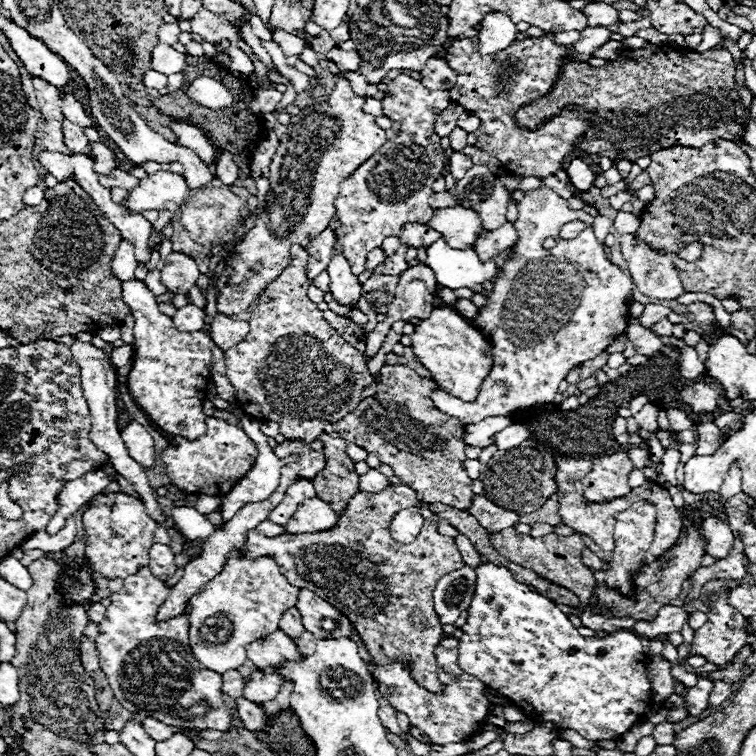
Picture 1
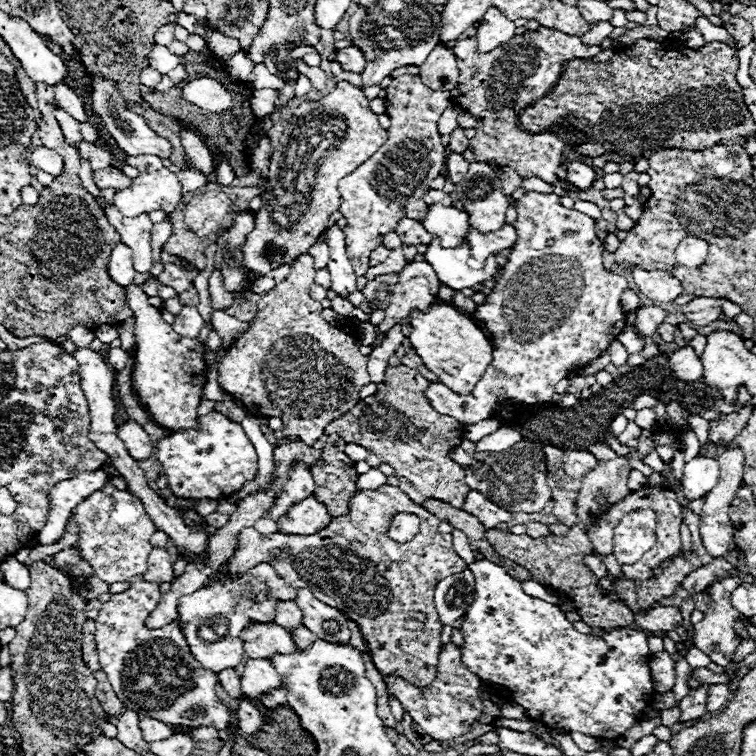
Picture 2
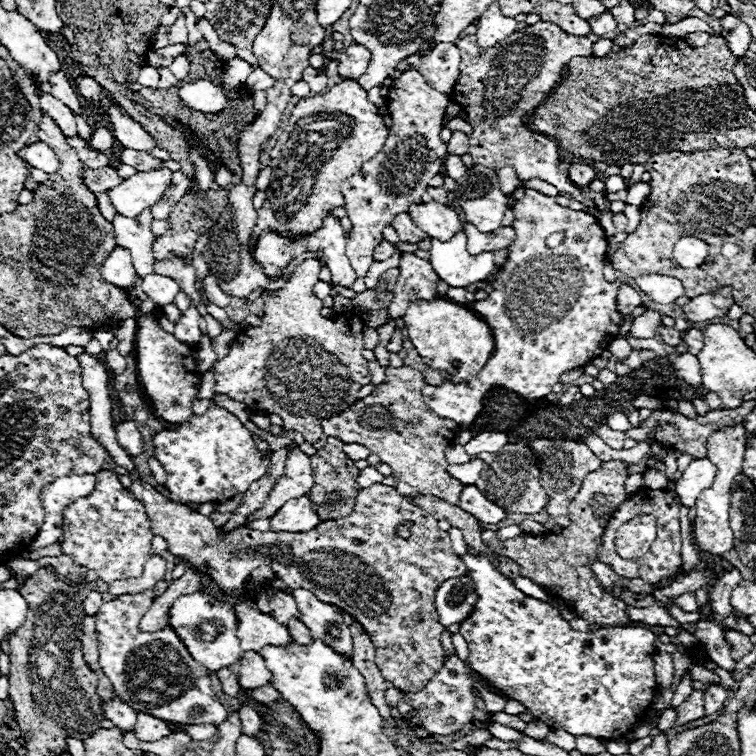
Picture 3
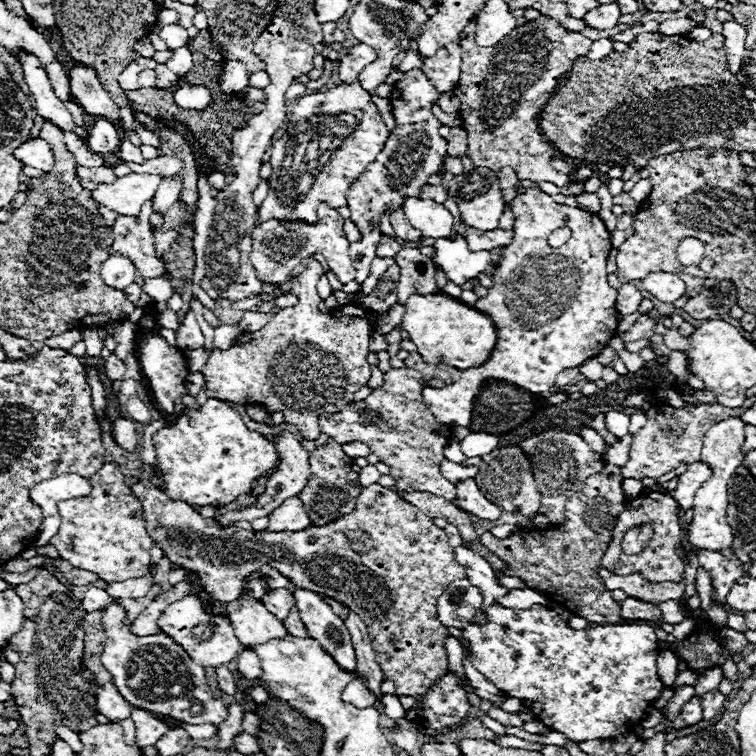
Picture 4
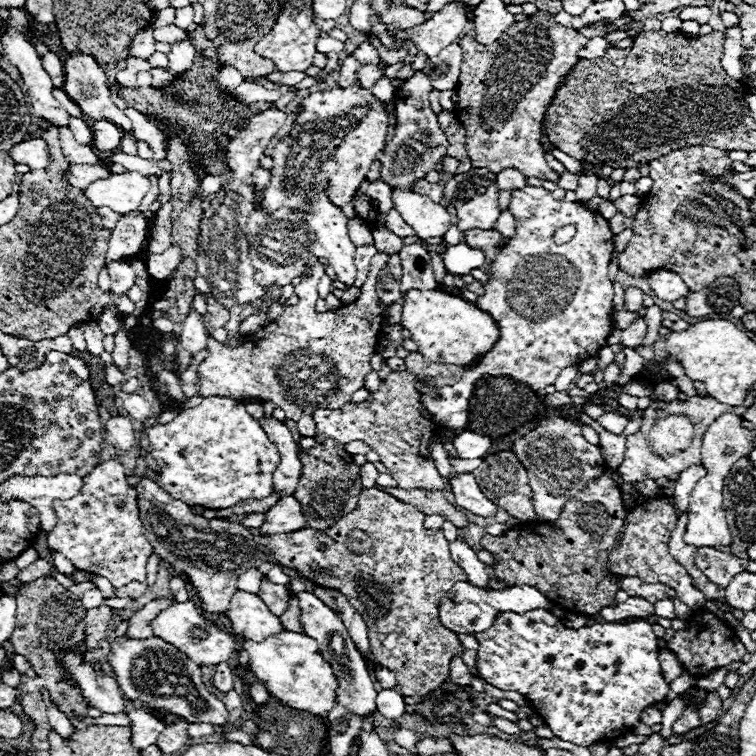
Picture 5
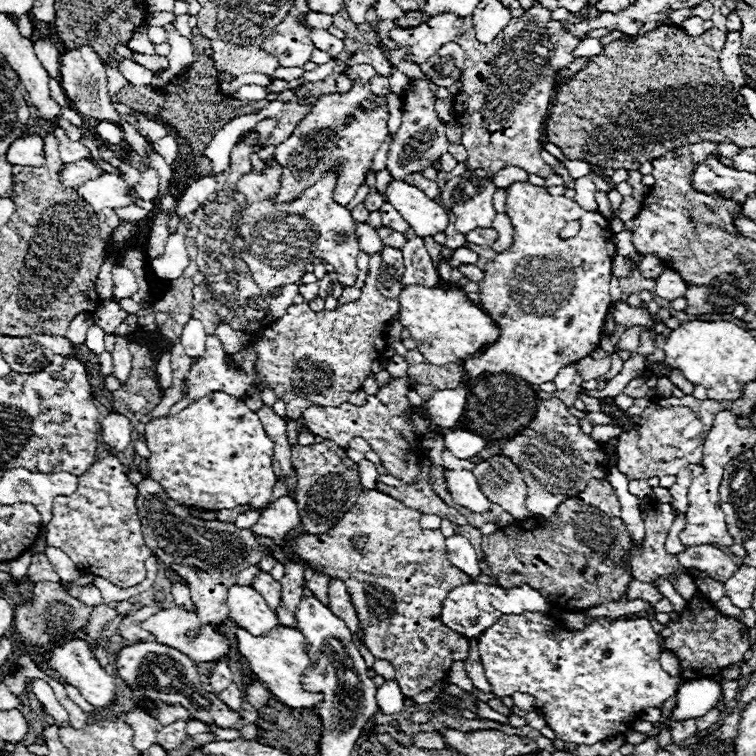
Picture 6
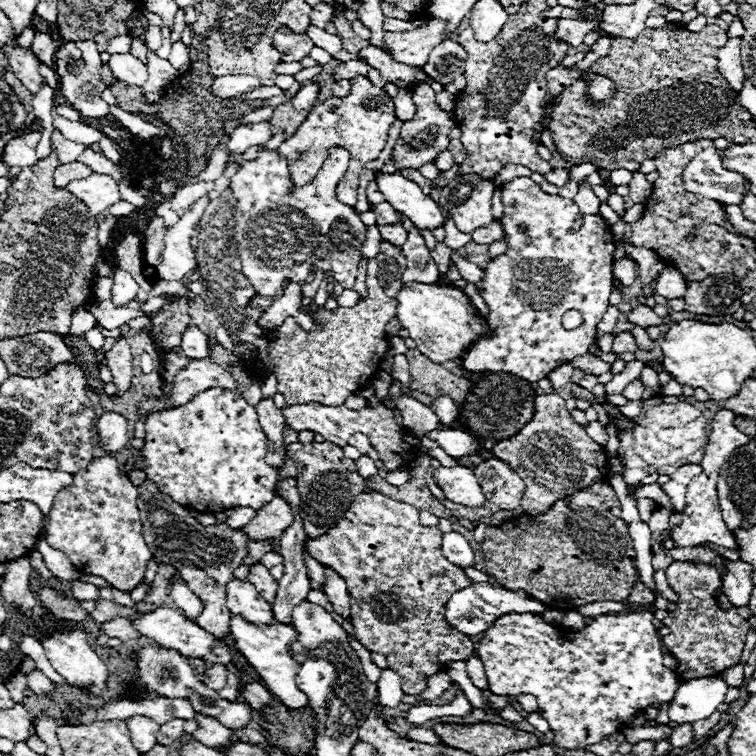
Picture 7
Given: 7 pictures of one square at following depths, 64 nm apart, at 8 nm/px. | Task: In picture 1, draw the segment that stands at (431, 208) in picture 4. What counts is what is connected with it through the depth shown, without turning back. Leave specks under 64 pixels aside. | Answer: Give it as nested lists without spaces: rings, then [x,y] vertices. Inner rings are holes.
[[[462,206],[436,208],[434,218],[430,218],[426,226],[438,230],[442,238],[448,242],[448,246],[454,248],[472,248],[478,234],[484,232],[478,214]]]

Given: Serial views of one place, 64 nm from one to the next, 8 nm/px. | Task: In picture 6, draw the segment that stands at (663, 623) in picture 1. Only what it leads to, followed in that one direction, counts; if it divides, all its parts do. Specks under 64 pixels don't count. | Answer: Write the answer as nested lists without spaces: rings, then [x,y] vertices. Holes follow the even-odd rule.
[[[626,600],[626,602],[606,602],[600,606],[592,606],[590,610],[584,610],[584,614],[588,618],[620,618],[620,616],[632,616],[632,614],[640,614],[646,612],[648,608],[652,608],[648,602],[644,600]]]

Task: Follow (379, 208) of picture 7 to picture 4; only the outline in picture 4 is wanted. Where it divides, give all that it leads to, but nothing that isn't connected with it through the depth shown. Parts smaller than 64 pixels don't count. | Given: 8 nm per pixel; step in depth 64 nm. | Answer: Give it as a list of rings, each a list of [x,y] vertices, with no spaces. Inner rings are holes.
[[[394,210],[394,212],[390,214],[390,224],[392,224],[392,228],[394,228],[396,238],[400,238],[400,240],[418,242],[418,240],[422,238],[422,234],[420,234],[420,232],[404,218],[404,214],[398,212],[398,210]]]

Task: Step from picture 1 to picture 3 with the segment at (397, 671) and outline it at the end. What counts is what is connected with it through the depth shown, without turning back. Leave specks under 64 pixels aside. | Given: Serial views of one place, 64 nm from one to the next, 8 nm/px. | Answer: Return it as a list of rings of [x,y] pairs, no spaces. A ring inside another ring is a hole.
[[[456,656],[446,658],[446,662],[444,662],[442,670],[436,674],[436,678],[422,692],[416,692],[416,694],[408,692],[406,700],[410,700],[410,704],[416,710],[424,730],[428,730],[434,736],[458,734],[466,724],[472,722],[474,712],[476,712],[472,678],[466,674],[462,660]]]

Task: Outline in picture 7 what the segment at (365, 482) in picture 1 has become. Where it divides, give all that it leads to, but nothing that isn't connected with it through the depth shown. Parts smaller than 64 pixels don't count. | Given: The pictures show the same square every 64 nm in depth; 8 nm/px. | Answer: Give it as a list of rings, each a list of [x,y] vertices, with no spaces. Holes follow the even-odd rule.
[[[366,454],[356,460],[356,466],[358,466],[358,474],[362,474],[364,478],[370,478],[370,476],[376,476],[378,474],[378,468],[376,468],[374,460],[368,458]]]

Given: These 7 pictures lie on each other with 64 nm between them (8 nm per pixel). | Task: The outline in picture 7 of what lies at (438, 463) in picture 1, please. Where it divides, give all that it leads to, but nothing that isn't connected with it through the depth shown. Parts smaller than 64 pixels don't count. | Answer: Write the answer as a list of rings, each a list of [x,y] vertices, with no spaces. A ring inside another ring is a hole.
[[[308,402],[308,404],[296,404],[296,406],[284,406],[282,414],[286,418],[286,426],[290,426],[296,432],[302,430],[312,430],[314,434],[324,436],[324,440],[336,444],[336,446],[346,446],[348,438],[356,432],[362,432],[368,436],[368,440],[372,442],[374,450],[380,454],[380,460],[384,462],[386,470],[392,472],[400,466],[410,466],[410,462],[414,460],[414,450],[406,448],[402,438],[404,428],[400,428],[394,420],[392,410],[388,410],[386,406],[380,408],[362,408],[362,410],[348,410],[344,404],[342,406],[322,406],[318,402]]]

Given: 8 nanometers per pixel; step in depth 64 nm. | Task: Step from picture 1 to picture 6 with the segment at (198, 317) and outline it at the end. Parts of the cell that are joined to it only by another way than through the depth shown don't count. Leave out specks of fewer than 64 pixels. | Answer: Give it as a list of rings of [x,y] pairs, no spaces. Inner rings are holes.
[[[190,318],[188,324],[184,326],[182,330],[182,336],[180,336],[180,344],[184,346],[184,352],[192,358],[200,358],[204,352],[206,352],[206,338],[208,334],[204,332],[204,326]]]

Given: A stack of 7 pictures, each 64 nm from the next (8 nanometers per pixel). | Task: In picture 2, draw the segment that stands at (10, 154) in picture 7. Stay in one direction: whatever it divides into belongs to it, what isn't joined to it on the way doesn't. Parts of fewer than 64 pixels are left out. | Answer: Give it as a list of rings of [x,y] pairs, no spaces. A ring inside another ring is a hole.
[[[46,146],[34,148],[28,158],[30,158],[30,164],[32,164],[34,168],[44,170],[44,172],[48,172],[48,174],[52,174],[52,176],[58,176],[58,174],[62,172],[62,158],[60,158],[54,150],[50,150],[50,148],[46,148]]]

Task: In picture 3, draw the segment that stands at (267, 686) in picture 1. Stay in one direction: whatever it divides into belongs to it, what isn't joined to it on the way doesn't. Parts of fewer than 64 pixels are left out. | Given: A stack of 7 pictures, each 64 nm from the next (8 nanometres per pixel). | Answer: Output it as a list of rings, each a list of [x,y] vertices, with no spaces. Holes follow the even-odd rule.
[[[244,652],[240,658],[240,684],[244,690],[256,690],[270,684],[272,674],[266,670],[264,658],[256,652]]]

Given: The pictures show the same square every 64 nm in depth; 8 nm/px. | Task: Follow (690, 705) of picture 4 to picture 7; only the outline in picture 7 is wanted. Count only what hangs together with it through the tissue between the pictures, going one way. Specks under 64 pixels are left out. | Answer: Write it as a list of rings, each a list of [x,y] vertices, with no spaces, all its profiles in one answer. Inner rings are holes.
[[[682,724],[678,728],[672,730],[672,736],[670,736],[670,744],[672,748],[684,748],[692,742],[692,724]]]

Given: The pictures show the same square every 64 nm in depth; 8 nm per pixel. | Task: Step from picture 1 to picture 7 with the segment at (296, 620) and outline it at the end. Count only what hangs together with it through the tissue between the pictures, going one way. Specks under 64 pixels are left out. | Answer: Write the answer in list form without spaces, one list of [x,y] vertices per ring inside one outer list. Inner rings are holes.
[[[252,564],[246,578],[248,578],[248,582],[254,582],[254,588],[262,594],[262,598],[266,598],[270,604],[274,602],[278,582],[270,576],[270,570],[268,570],[266,566],[262,566],[262,564]]]

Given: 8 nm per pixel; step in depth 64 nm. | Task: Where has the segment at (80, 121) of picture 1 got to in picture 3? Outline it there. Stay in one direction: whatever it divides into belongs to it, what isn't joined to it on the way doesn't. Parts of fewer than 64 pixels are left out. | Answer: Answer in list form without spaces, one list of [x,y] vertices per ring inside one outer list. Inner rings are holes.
[[[60,70],[60,72],[54,72],[50,76],[50,84],[52,84],[52,96],[58,98],[62,104],[66,104],[72,112],[82,112],[82,106],[80,106],[80,100],[78,100],[78,94],[74,92],[72,84],[68,82],[66,74]]]

